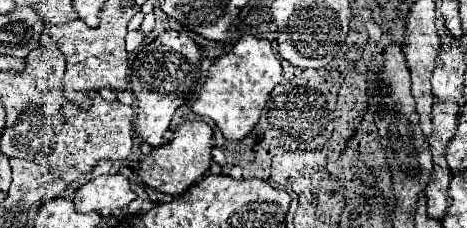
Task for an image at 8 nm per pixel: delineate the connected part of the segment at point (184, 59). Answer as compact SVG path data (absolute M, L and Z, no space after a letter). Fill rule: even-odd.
M179 31L161 33L153 43L145 45L145 49L137 53L131 65L131 91L137 99L135 133L151 147L159 147L165 143L163 133L169 129L175 109L191 99L199 81L199 65L199 47L193 39Z

